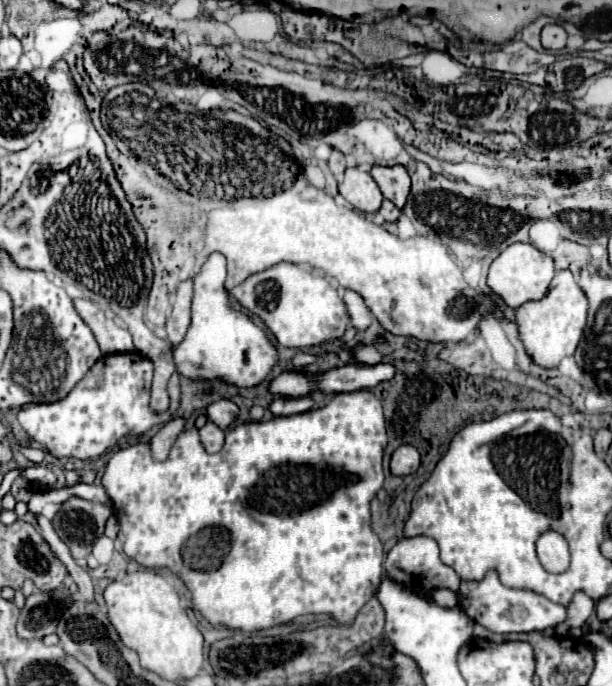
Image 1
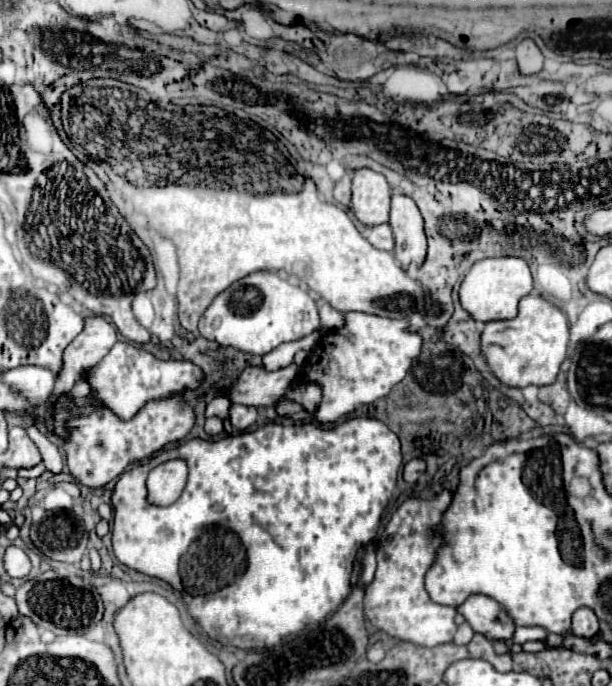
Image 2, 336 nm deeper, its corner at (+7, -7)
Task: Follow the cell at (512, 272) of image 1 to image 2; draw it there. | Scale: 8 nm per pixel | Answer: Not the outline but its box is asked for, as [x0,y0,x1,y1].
[459,257,533,321]

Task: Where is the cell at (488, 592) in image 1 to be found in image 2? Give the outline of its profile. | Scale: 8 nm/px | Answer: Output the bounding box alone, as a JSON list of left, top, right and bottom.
[457,595,515,641]

